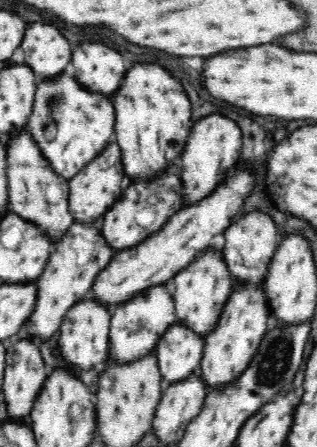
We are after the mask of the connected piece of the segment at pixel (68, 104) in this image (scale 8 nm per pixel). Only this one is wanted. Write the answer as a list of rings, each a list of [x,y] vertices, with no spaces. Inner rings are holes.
[[[66,73],[54,83],[38,83],[27,131],[54,174],[69,181],[114,142],[113,102],[86,93]]]

